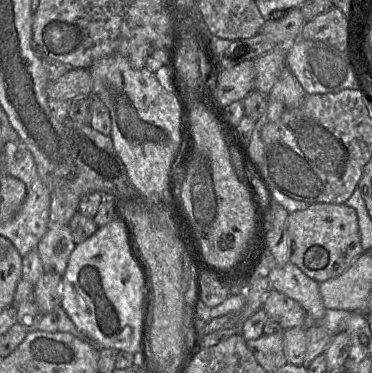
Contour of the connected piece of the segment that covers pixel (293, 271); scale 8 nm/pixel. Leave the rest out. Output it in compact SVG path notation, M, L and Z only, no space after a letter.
M291 262L274 267L267 273L271 288L297 301L312 320L321 320L326 308L323 304L319 283L309 278Z

